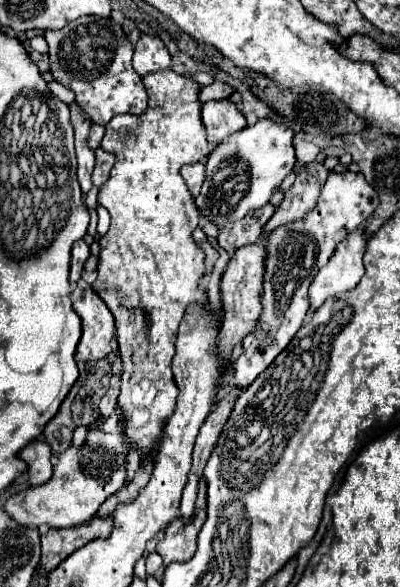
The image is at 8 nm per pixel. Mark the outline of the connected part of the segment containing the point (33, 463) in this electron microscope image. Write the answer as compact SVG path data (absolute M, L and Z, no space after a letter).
M46 441L26 445L20 453L20 459L28 463L28 481L32 485L42 485L52 477L52 455Z

